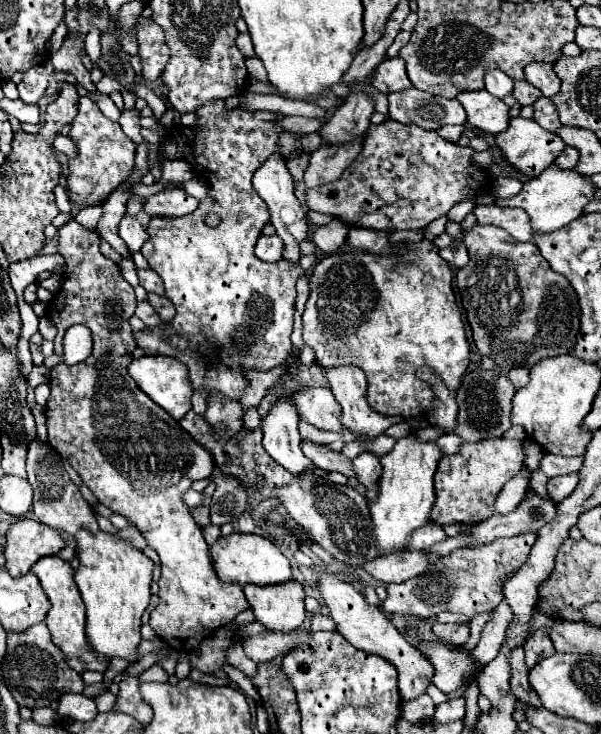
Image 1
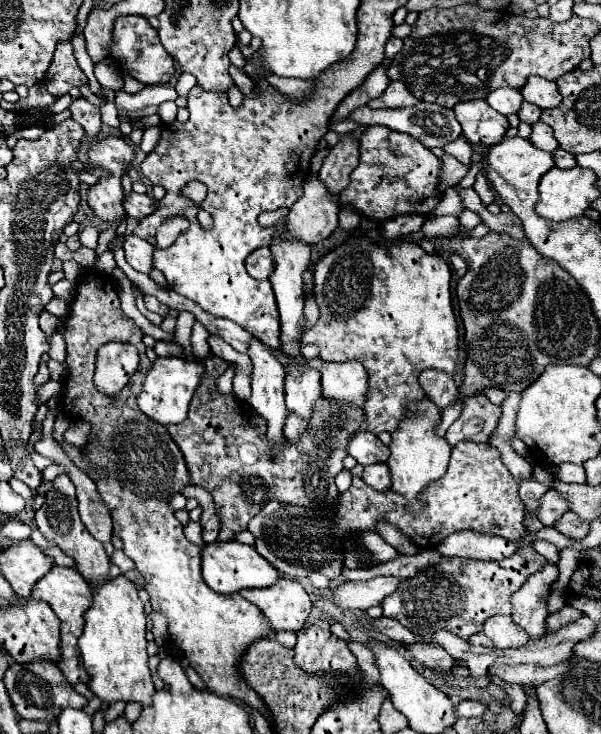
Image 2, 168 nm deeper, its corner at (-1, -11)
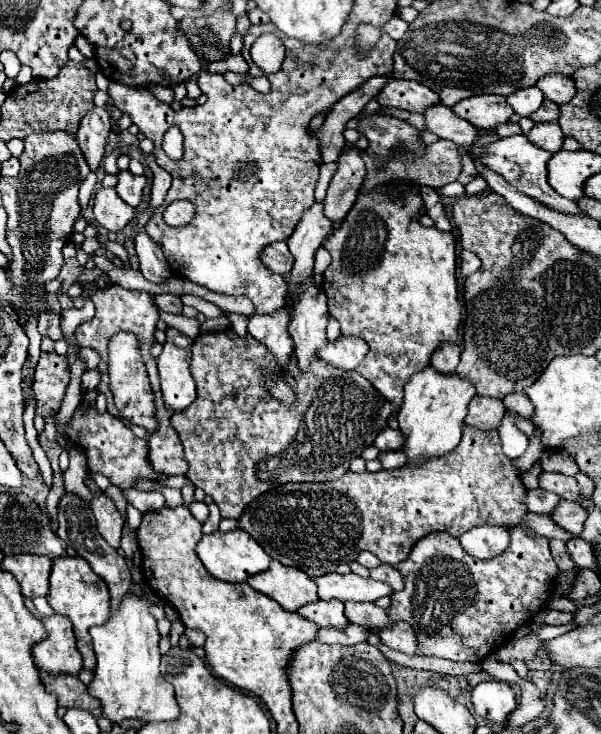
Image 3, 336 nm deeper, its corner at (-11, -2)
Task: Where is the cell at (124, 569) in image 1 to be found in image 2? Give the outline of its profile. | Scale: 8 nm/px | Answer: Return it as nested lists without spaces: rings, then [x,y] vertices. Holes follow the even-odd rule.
[[[119,574],[117,578],[111,578],[105,584],[99,584],[97,588],[91,590],[91,606],[85,610],[85,630],[79,638],[79,650],[83,656],[83,664],[91,676],[89,680],[89,688],[95,692],[95,696],[103,702],[131,702],[137,700],[141,704],[149,704],[155,686],[151,680],[151,672],[147,666],[147,640],[145,640],[145,632],[147,632],[147,616],[143,610],[143,602],[139,598],[139,588],[123,574]]]

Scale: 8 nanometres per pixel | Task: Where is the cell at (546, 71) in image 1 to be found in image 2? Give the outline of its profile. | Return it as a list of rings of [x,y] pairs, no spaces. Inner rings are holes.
[[[531,76],[527,80],[527,84],[521,88],[521,94],[527,102],[539,106],[539,108],[555,108],[561,102],[561,94],[555,82],[539,78],[539,76]]]

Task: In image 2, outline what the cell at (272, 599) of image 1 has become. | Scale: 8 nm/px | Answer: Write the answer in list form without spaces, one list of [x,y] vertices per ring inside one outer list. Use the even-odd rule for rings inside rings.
[[[279,578],[277,584],[269,588],[251,588],[239,594],[265,614],[275,632],[299,632],[311,612],[307,592],[299,582],[289,578]]]

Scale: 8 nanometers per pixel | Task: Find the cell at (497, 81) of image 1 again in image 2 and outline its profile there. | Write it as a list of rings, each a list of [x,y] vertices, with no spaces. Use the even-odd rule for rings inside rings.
[[[497,88],[487,96],[487,102],[493,110],[509,116],[517,112],[517,108],[523,102],[523,96],[519,90],[513,90],[513,88]]]

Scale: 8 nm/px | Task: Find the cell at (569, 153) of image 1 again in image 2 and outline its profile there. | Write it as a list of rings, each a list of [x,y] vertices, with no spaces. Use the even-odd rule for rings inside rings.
[[[557,148],[553,152],[553,156],[555,156],[555,166],[557,168],[571,168],[571,166],[575,166],[575,156],[565,152],[563,148]]]

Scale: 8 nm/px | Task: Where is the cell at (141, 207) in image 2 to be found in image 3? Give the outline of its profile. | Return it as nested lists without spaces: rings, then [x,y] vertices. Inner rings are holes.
[[[119,171],[117,173],[117,185],[115,191],[117,195],[131,207],[137,207],[141,203],[141,195],[143,195],[143,187],[147,185],[147,177],[137,177],[131,171]]]

